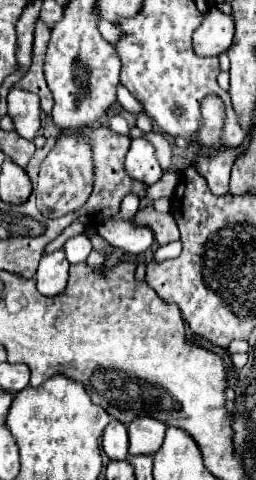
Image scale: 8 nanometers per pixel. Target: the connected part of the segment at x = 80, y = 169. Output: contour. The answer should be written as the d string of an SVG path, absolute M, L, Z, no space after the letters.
M70 135L62 137L56 147L48 153L40 167L38 185L36 185L36 201L38 209L46 217L62 217L70 211L80 209L92 191L92 151L84 143L82 137Z

